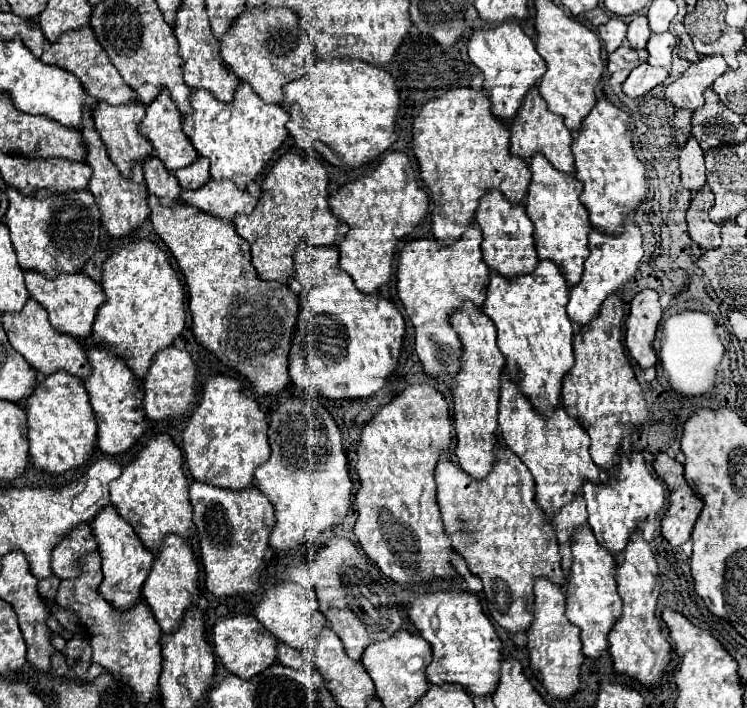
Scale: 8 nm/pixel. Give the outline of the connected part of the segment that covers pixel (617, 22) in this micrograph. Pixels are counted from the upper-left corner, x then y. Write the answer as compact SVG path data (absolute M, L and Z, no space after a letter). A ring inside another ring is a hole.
M611 17L609 23L605 23L603 27L597 27L597 33L609 53L613 53L625 41L625 31L627 31L627 23L619 17Z

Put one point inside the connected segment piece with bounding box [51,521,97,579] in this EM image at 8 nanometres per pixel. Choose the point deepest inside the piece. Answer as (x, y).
(73, 545)

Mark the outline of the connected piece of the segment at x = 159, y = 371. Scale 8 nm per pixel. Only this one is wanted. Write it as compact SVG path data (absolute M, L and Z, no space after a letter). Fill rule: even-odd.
M169 345L155 353L153 363L143 377L143 407L149 419L153 421L165 421L165 419L181 419L183 413L189 411L189 405L193 401L195 393L195 363L191 361L191 355L187 351L179 351L177 347Z

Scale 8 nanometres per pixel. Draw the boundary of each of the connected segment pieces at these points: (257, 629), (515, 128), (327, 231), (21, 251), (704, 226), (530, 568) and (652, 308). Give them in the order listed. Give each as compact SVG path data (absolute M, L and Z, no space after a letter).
M235 615L235 617L225 617L213 625L213 643L215 643L215 653L225 665L227 671L241 679L251 679L277 659L277 639L251 615Z
M533 87L525 95L517 115L509 123L509 131L511 131L511 153L513 155L521 155L525 161L529 161L533 153L543 153L559 171L573 173L573 155L571 155L573 137L571 137L571 131L565 127L563 117L559 117L547 109L537 87Z
M299 153L281 155L265 173L261 183L261 197L251 215L236 215L235 231L249 241L251 261L261 279L283 281L293 275L293 253L301 239L311 239L315 245L337 245L347 231L331 213L327 203L327 171L319 161L309 161Z
M7 187L9 207L5 225L11 231L11 243L23 269L35 269L43 275L55 277L57 273L81 271L83 263L95 253L99 241L101 215L89 189L55 193L41 189L35 197Z
M705 185L701 191L693 193L691 205L687 209L689 235L701 249L715 249L721 243L719 225L711 223L709 219L709 209L713 207L713 203L715 203L713 191Z
M501 441L493 445L495 463L487 477L475 479L467 475L457 463L451 461L451 451L445 451L437 463L437 503L441 507L443 527L453 545L453 549L467 561L471 573L481 577L487 609L491 617L509 633L527 631L533 621L533 581L537 575L555 581L557 585L565 583L565 573L561 569L559 543L553 531L553 525L543 519L539 503L535 503L535 481L531 471L519 463L517 455L511 453Z
M645 289L633 297L631 313L625 321L625 345L629 355L639 363L641 369L653 367L657 361L651 343L661 315L663 309L659 305L657 291Z

